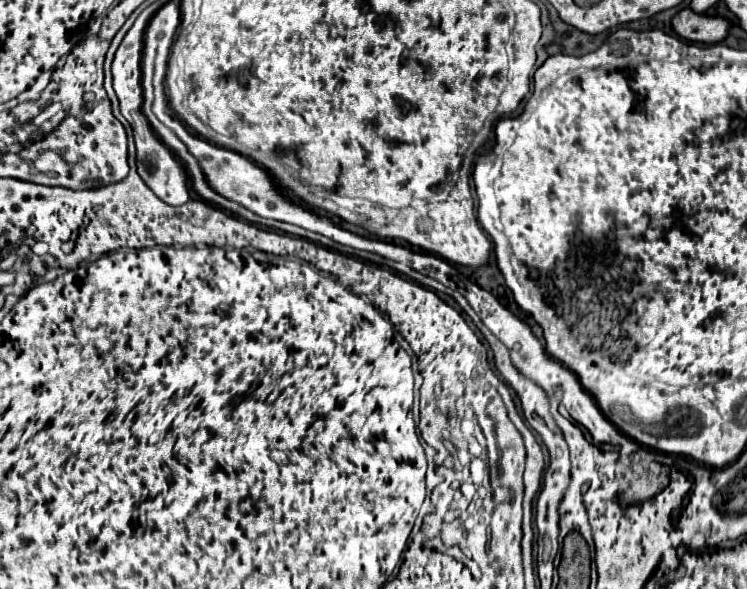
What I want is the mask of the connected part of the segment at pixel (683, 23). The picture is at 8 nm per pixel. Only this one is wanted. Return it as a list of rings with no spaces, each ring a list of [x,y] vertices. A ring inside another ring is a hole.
[[[682,9],[680,13],[674,15],[672,27],[686,41],[712,45],[726,39],[730,23],[722,17],[708,17],[708,15],[698,15],[692,9]]]

